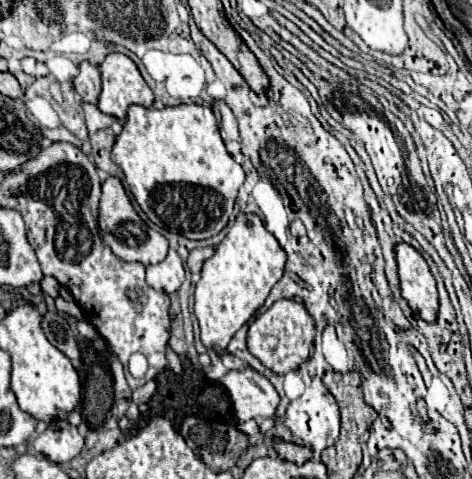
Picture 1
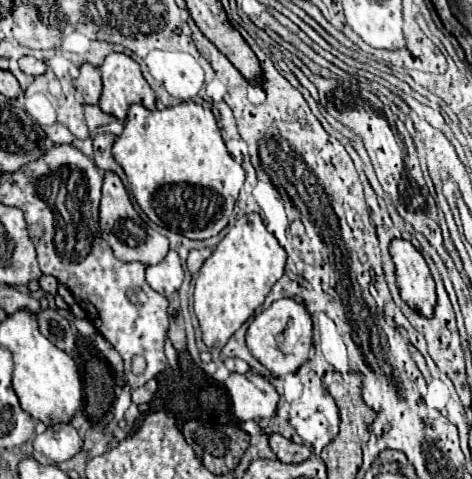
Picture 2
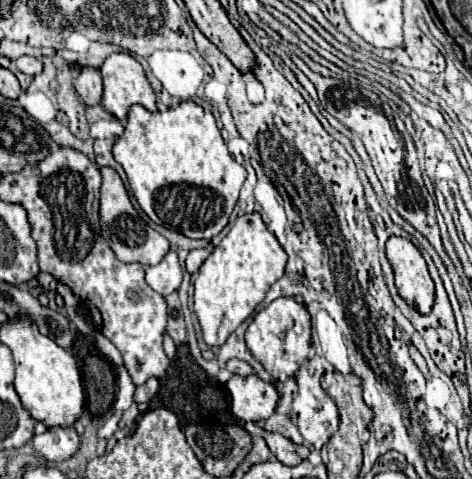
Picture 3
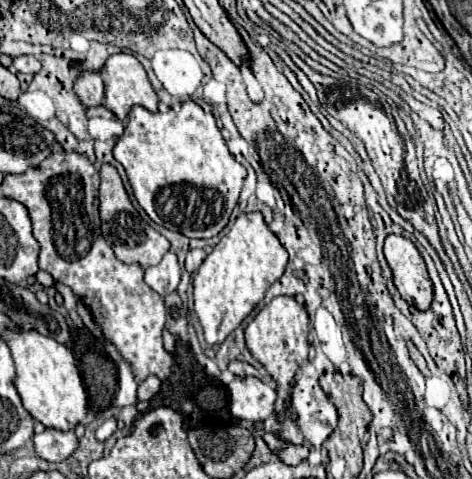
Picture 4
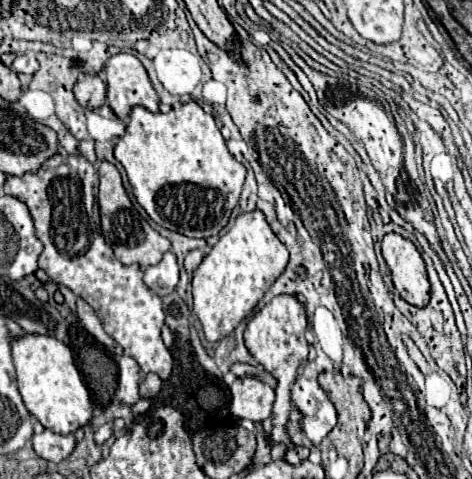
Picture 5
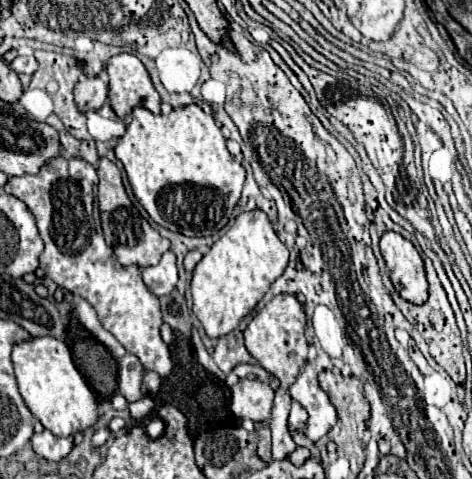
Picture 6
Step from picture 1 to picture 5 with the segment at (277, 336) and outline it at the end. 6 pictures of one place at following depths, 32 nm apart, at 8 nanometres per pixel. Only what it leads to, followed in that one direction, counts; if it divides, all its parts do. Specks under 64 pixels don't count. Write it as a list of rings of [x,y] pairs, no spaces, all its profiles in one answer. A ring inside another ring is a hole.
[[[276,296],[248,322],[248,326],[244,330],[246,348],[250,350],[250,354],[264,366],[264,370],[268,374],[272,374],[278,380],[276,402],[274,402],[274,412],[272,412],[272,422],[274,422],[274,428],[272,428],[272,438],[274,438],[272,458],[274,460],[282,458],[284,452],[292,446],[292,442],[286,438],[284,424],[288,422],[288,416],[290,416],[290,410],[292,410],[290,386],[296,378],[298,366],[308,358],[308,342],[304,338],[306,328],[308,328],[308,318],[306,318],[304,306],[294,296]]]

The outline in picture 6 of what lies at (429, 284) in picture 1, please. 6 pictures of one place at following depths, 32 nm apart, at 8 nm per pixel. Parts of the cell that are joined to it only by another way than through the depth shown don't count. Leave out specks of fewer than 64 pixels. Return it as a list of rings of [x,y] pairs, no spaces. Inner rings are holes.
[[[384,232],[380,238],[380,252],[396,292],[412,304],[424,304],[428,300],[428,280],[424,262],[414,244],[396,232]]]

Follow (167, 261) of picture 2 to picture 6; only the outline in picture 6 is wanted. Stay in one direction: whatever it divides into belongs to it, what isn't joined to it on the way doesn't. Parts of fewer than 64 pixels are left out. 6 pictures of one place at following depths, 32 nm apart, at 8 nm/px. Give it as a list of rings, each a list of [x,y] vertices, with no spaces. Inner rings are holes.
[[[166,252],[156,266],[144,268],[142,278],[144,278],[144,284],[156,296],[170,294],[176,288],[176,282],[178,282],[178,268],[176,268],[174,252]]]

